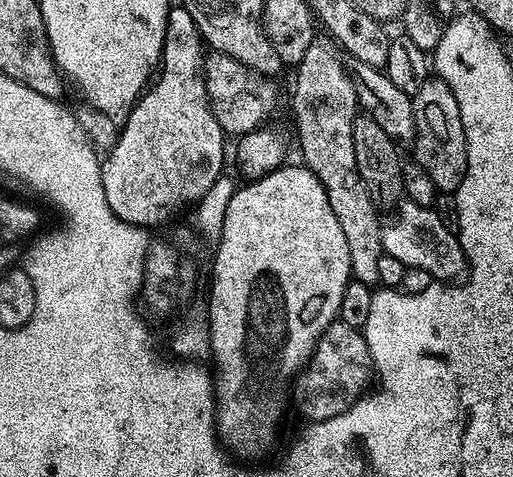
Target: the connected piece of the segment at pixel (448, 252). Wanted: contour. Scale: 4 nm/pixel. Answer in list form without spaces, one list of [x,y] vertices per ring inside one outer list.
[[[406,202],[399,207],[397,214],[396,220],[389,225],[387,223],[383,229],[383,246],[389,257],[392,256],[403,267],[427,270],[438,282],[454,282],[467,273],[470,262],[462,250],[459,235],[447,224],[439,211],[433,207],[420,207]]]

